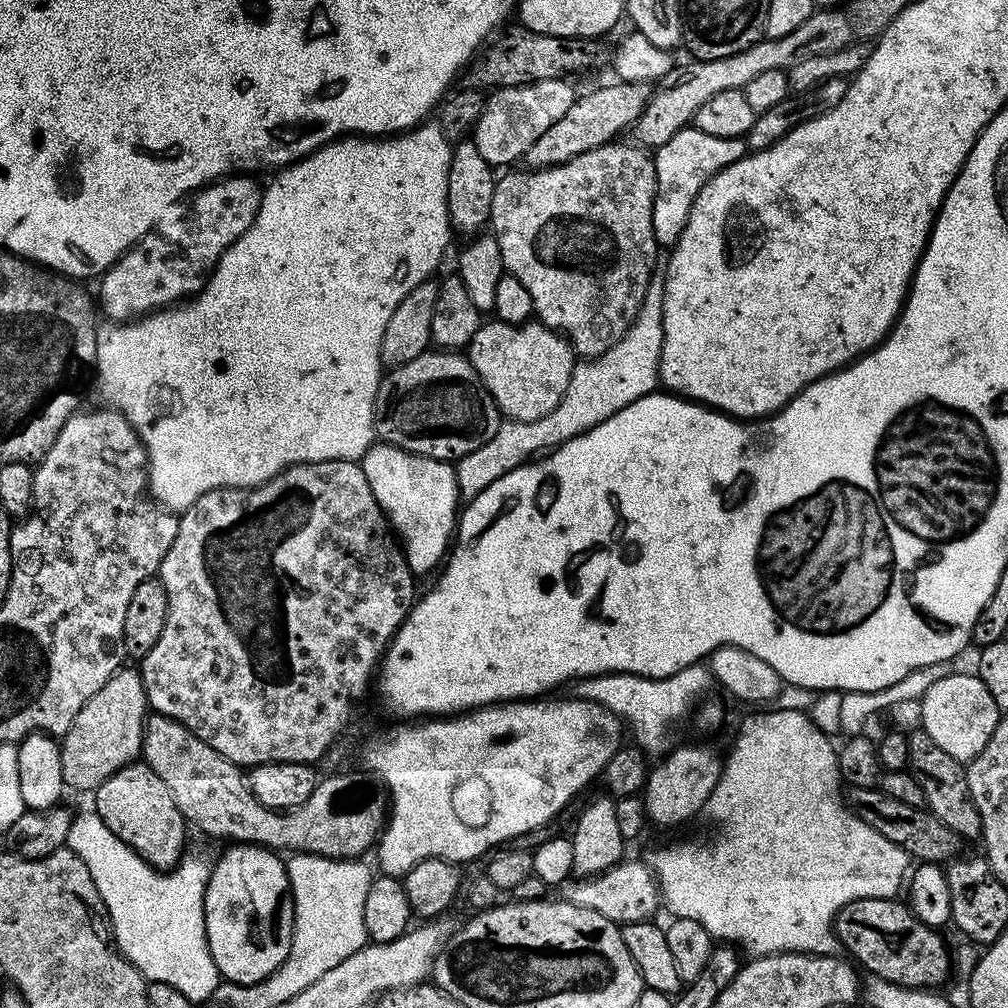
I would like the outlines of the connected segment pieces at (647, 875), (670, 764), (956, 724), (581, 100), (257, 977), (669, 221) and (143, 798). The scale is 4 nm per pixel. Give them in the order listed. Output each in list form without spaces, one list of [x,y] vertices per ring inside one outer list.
[[[631,858],[606,870],[601,876],[590,876],[575,881],[577,884],[567,885],[566,899],[570,904],[577,904],[586,910],[598,910],[602,918],[610,918],[615,924],[633,924],[639,920],[652,920],[656,907],[662,904],[656,877],[647,863],[639,864]]]
[[[688,744],[685,748],[673,747],[672,751],[651,769],[644,781],[642,799],[648,819],[654,825],[672,828],[684,824],[695,812],[704,812],[704,803],[710,798],[714,786],[720,780],[722,756],[704,744]]]
[[[953,671],[944,676],[918,701],[922,730],[934,738],[934,746],[942,746],[950,758],[967,762],[981,752],[990,742],[1001,718],[1000,707],[994,702],[990,690],[981,682],[979,675],[967,676],[964,672]]]
[[[611,82],[596,88],[593,92],[577,95],[574,106],[526,150],[522,160],[529,169],[539,170],[549,168],[555,164],[565,164],[570,158],[578,154],[584,154],[586,150],[594,150],[598,146],[615,141],[616,136],[623,128],[631,129],[636,119],[642,114],[642,110],[648,104],[650,88],[647,83],[625,84],[623,82]]]
[[[233,843],[220,856],[217,864],[211,865],[208,874],[208,885],[206,886],[206,894],[204,895],[204,925],[206,926],[206,934],[208,935],[208,949],[214,958],[214,966],[220,971],[221,977],[230,984],[262,984],[264,979],[276,969],[283,960],[290,954],[290,946],[292,945],[292,887],[288,881],[288,869],[285,861],[279,860],[277,853],[273,849],[257,846],[255,844]]]
[[[689,126],[674,134],[670,142],[655,149],[656,161],[656,197],[652,211],[652,225],[657,245],[671,246],[680,240],[682,230],[690,218],[694,198],[726,166],[738,162],[748,155],[750,149],[744,138],[714,138],[714,134],[702,134],[694,126]]]
[[[133,762],[122,766],[102,786],[98,786],[94,793],[94,810],[106,826],[110,826],[113,834],[118,834],[130,850],[140,855],[151,868],[171,870],[184,859],[184,839],[190,833],[182,810],[174,802],[166,782],[150,770],[150,766],[143,762]]]

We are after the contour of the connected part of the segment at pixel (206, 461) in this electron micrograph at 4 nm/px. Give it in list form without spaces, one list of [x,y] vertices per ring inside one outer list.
[[[425,122],[416,125],[414,128],[409,128],[403,134],[392,134],[387,138],[369,138],[351,134],[342,136],[338,140],[323,144],[321,148],[317,148],[309,156],[303,156],[295,164],[289,164],[288,167],[279,169],[275,173],[276,180],[270,181],[264,188],[262,206],[258,210],[250,230],[246,230],[246,234],[242,234],[242,238],[238,238],[223,252],[220,261],[212,269],[207,284],[200,291],[210,298],[210,302],[214,306],[214,318],[210,322],[198,326],[196,342],[188,342],[188,356],[174,362],[174,364],[168,364],[168,366],[122,366],[114,374],[114,377],[99,378],[98,384],[100,387],[104,387],[104,396],[108,399],[105,401],[114,406],[117,412],[121,412],[132,423],[132,428],[140,435],[140,440],[144,444],[144,449],[148,455],[148,492],[156,503],[164,505],[169,510],[183,510],[189,508],[199,496],[215,488],[255,488],[257,484],[264,484],[270,478],[274,478],[278,473],[283,472],[289,464],[309,464],[319,460],[355,460],[357,462],[363,460],[365,454],[377,439],[374,410],[376,409],[376,395],[382,379],[380,347],[382,346],[382,334],[386,330],[386,322],[390,322],[390,314],[394,314],[394,310],[398,310],[398,302],[402,302],[402,298],[406,298],[406,294],[410,294],[410,290],[414,290],[414,286],[418,286],[423,280],[429,279],[433,275],[432,271],[439,266],[440,259],[443,258],[444,251],[448,248],[448,235],[453,235],[454,232],[452,225],[448,222],[448,207],[446,206],[446,182],[448,181],[452,149],[453,145],[446,138],[446,134],[440,128],[439,123]]]

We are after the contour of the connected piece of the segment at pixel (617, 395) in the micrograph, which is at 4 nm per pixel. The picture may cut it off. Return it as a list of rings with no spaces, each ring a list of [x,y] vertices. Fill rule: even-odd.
[[[657,270],[652,273],[646,298],[638,310],[636,320],[628,327],[624,337],[600,356],[584,358],[577,363],[562,402],[558,402],[558,406],[554,406],[550,414],[534,422],[505,419],[494,438],[486,442],[486,446],[478,446],[474,454],[466,454],[466,458],[455,461],[459,495],[465,501],[473,500],[478,494],[482,494],[482,490],[486,490],[486,486],[490,486],[490,482],[498,482],[502,474],[557,448],[570,438],[590,431],[594,426],[606,422],[606,418],[610,418],[618,410],[630,406],[630,402],[657,391],[664,342],[663,301],[664,273]]]

